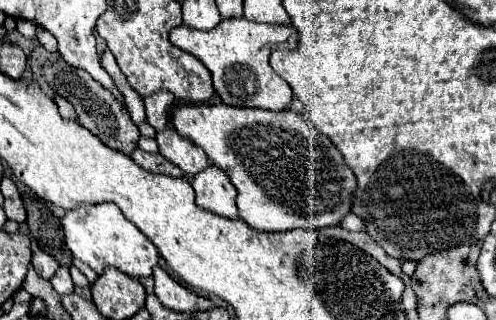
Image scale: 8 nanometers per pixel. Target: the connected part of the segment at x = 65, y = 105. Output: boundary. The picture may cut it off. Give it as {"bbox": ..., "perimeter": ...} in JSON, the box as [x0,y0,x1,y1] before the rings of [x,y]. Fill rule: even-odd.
{"bbox":[53,94,77,120],"perimeter":[[[55,94],[55,96],[53,96],[53,100],[55,100],[55,104],[59,106],[59,112],[61,112],[61,116],[63,116],[63,118],[67,118],[67,120],[77,120],[73,106],[71,106],[65,98],[61,98],[61,94]]]}

